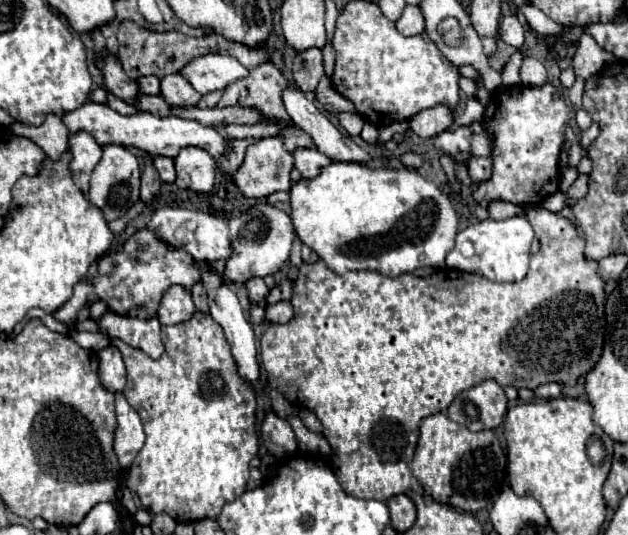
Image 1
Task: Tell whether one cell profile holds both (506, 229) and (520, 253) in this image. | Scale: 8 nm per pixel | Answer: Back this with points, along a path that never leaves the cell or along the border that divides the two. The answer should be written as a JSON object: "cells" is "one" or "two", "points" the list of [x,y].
{"cells":"one","points":[[514,241]]}

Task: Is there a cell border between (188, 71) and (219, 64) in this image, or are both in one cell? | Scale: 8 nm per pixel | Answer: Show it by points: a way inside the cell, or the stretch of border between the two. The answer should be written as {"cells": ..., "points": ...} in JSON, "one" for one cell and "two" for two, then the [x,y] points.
{"cells":"one","points":[[203,66]]}

